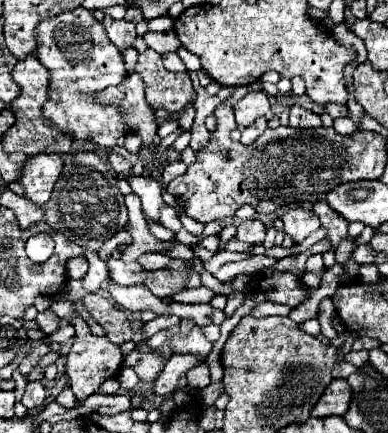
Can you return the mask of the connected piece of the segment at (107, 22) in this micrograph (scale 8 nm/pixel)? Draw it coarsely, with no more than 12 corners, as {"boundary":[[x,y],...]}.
{"boundary":[[100,10],[94,18],[104,24],[112,44],[124,54],[134,48],[132,22],[112,20]]}

